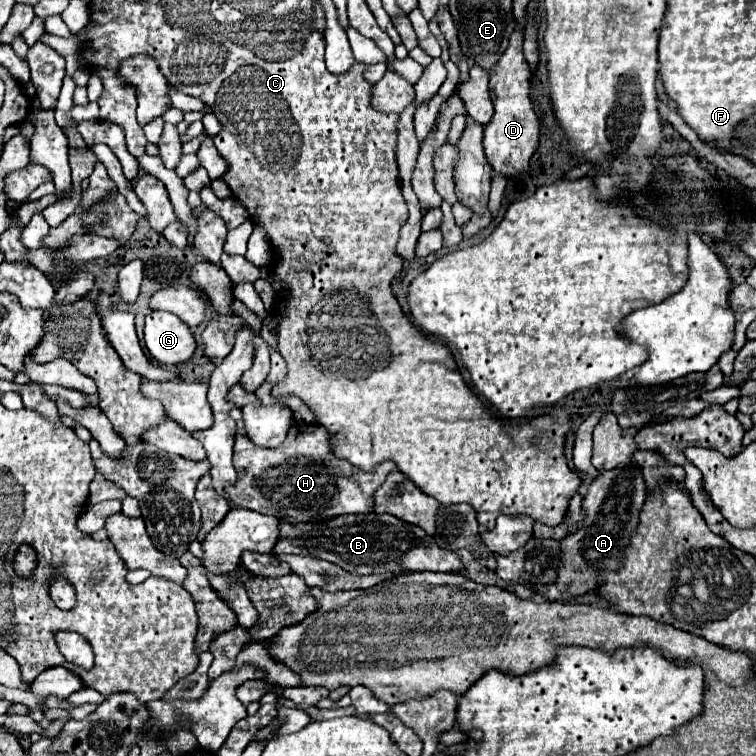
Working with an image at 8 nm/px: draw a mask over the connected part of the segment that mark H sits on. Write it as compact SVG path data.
M240 408L232 410L230 416L238 424L234 444L234 468L238 480L234 486L226 488L230 500L240 508L278 516L290 524L326 522L340 514L372 512L374 490L396 466L392 460L384 460L380 466L366 472L352 466L348 460L336 458L332 454L328 430L318 424L296 424L280 446L262 448L248 438Z

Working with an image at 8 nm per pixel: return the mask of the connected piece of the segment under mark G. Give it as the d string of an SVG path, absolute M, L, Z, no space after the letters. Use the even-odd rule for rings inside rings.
M150 310L146 314L144 340L152 358L162 366L182 364L196 350L196 340L188 324L164 310Z

